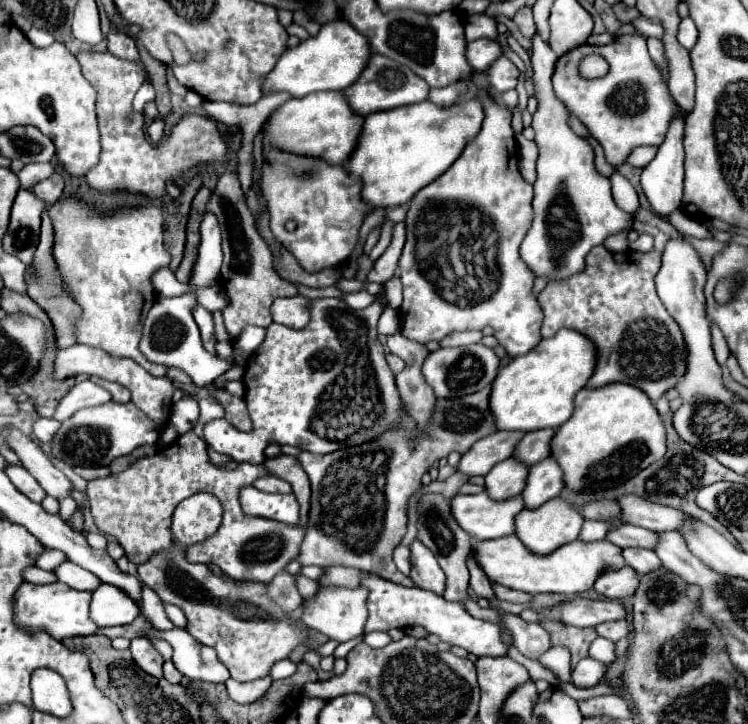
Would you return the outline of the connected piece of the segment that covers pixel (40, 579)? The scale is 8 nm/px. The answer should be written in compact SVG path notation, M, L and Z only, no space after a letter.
M31 566L31 568L25 568L23 580L25 582L31 582L31 584L49 584L49 582L55 582L55 574Z

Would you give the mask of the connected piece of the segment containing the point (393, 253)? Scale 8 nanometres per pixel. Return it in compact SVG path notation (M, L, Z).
M399 222L393 228L393 238L391 238L389 248L385 250L385 254L369 270L369 274L367 274L369 282L383 284L395 274L397 262L399 262L399 256L401 256L401 250L403 250L403 244L405 244L405 222Z

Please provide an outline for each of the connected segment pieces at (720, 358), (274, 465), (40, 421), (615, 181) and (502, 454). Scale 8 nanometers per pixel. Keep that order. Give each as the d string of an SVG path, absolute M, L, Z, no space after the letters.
M711 326L711 334L713 334L713 350L715 350L715 358L721 366L725 366L727 362L727 356L729 356L729 348L727 348L727 342L721 334L721 330L717 326Z
M281 454L277 458L265 460L263 464L267 466L267 470L273 470L275 476L281 476L281 480L285 480L293 486L293 494L301 506L299 524L305 526L305 522L309 520L309 508L311 508L311 486L309 486L309 478L307 478L305 470L301 468L299 460L295 456Z
M37 418L33 422L33 436L39 440L39 442L51 442L53 434L59 430L61 422L57 420L47 420L47 418Z
M613 172L609 176L611 180L611 186L613 186L613 198L617 202L617 206L629 214L635 214L637 208L639 208L639 200L637 200L637 192L635 188L619 174L619 172Z
M497 432L477 440L459 460L457 472L467 476L485 476L497 462L513 454L515 444L521 440L523 432Z

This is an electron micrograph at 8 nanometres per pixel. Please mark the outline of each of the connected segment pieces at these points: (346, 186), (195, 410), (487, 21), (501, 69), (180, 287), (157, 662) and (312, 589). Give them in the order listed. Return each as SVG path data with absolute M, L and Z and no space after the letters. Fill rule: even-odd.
M271 152L269 162L263 164L261 190L267 198L273 236L289 248L289 252L299 260L299 264L307 272L317 272L321 268L329 268L329 266L337 266L337 264L345 262L357 242L357 232L359 232L359 226L361 226L365 214L373 210L371 206L361 202L361 198L359 198L361 182L357 182L357 178L349 176L343 166L329 166L319 158L303 158L303 156ZM289 220L297 222L297 228L293 232L285 230L285 222L289 222Z
M185 396L181 398L175 406L173 406L173 412L171 412L171 426L177 430L177 434L185 434L189 430L193 430L199 422L199 406L195 402L195 398L191 396Z
M471 14L465 22L465 36L469 42L477 38L491 38L491 40L499 38L495 20L489 18L487 14Z
M507 56L497 58L497 62L493 62L493 66L489 68L489 82L497 92L513 90L519 82L519 76L521 76L521 72Z
M161 268L153 274L153 286L159 296L179 296L183 292L193 292L193 286L177 282L175 274L169 268Z
M133 638L131 640L131 654L133 660L147 672L151 672L151 676L163 678L163 656L153 648L153 644L145 638Z
M297 574L297 576L293 576L295 578L295 586L297 586L297 590L299 590L299 594L303 596L303 598L309 598L309 596L313 596L315 592L317 592L317 582L315 580L311 580L311 578L305 578L305 576L301 576L301 574Z

